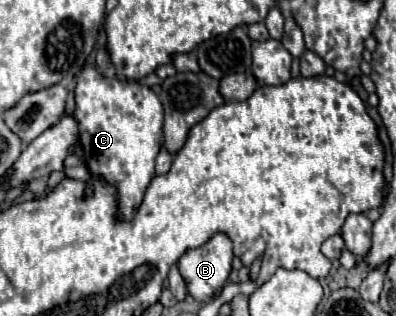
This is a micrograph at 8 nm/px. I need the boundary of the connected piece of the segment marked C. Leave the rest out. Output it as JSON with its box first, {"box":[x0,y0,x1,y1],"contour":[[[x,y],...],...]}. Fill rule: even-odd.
{"box":[74,67,164,219],"contour":[[[86,67],[76,83],[74,115],[80,123],[80,145],[88,171],[116,185],[118,207],[130,219],[154,177],[154,161],[164,141],[160,99],[146,85],[124,83],[112,71],[104,77],[96,67]]]}

